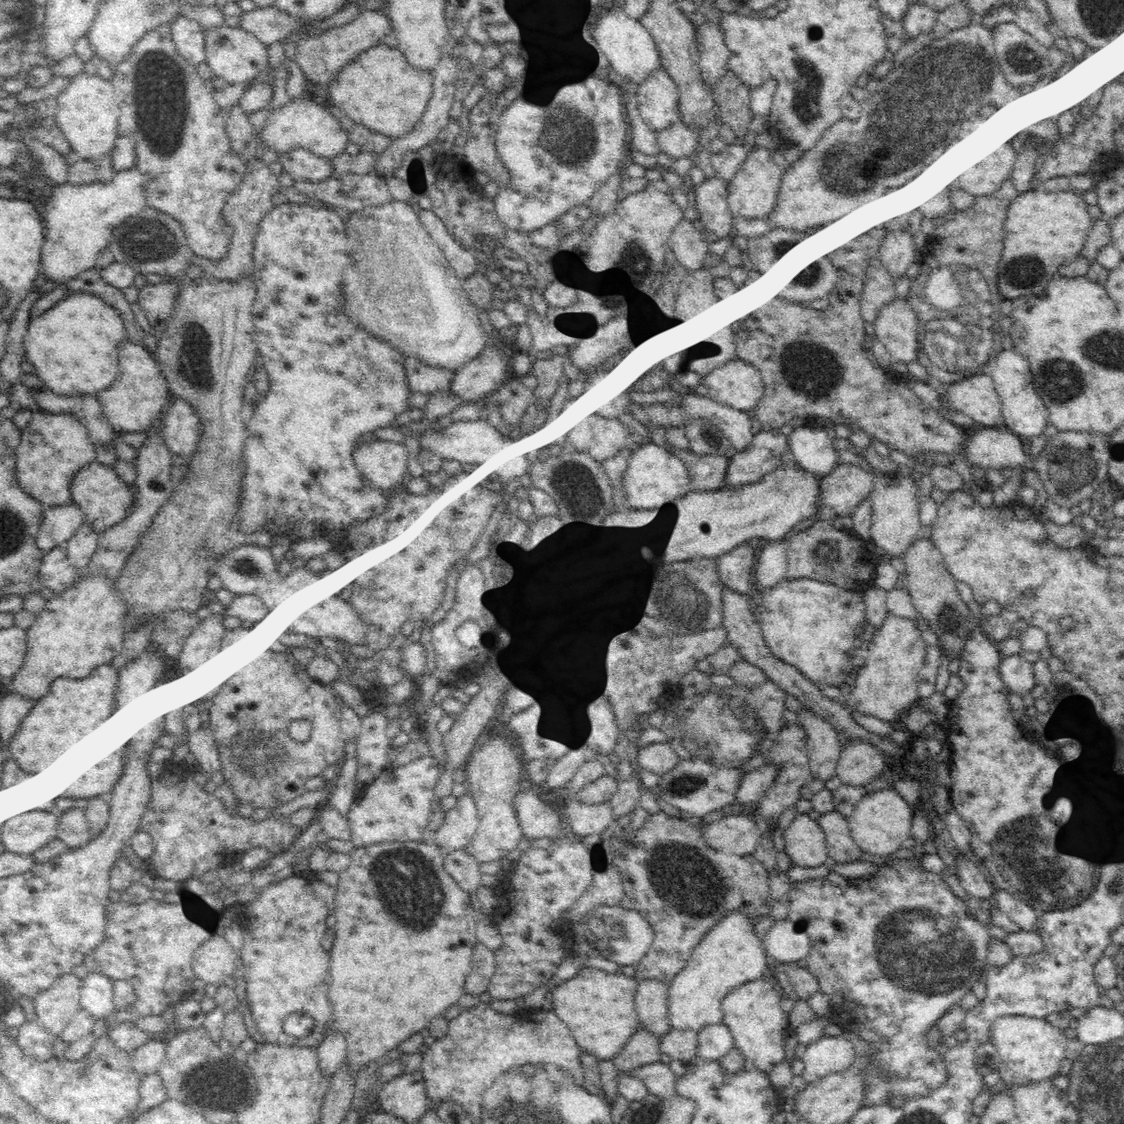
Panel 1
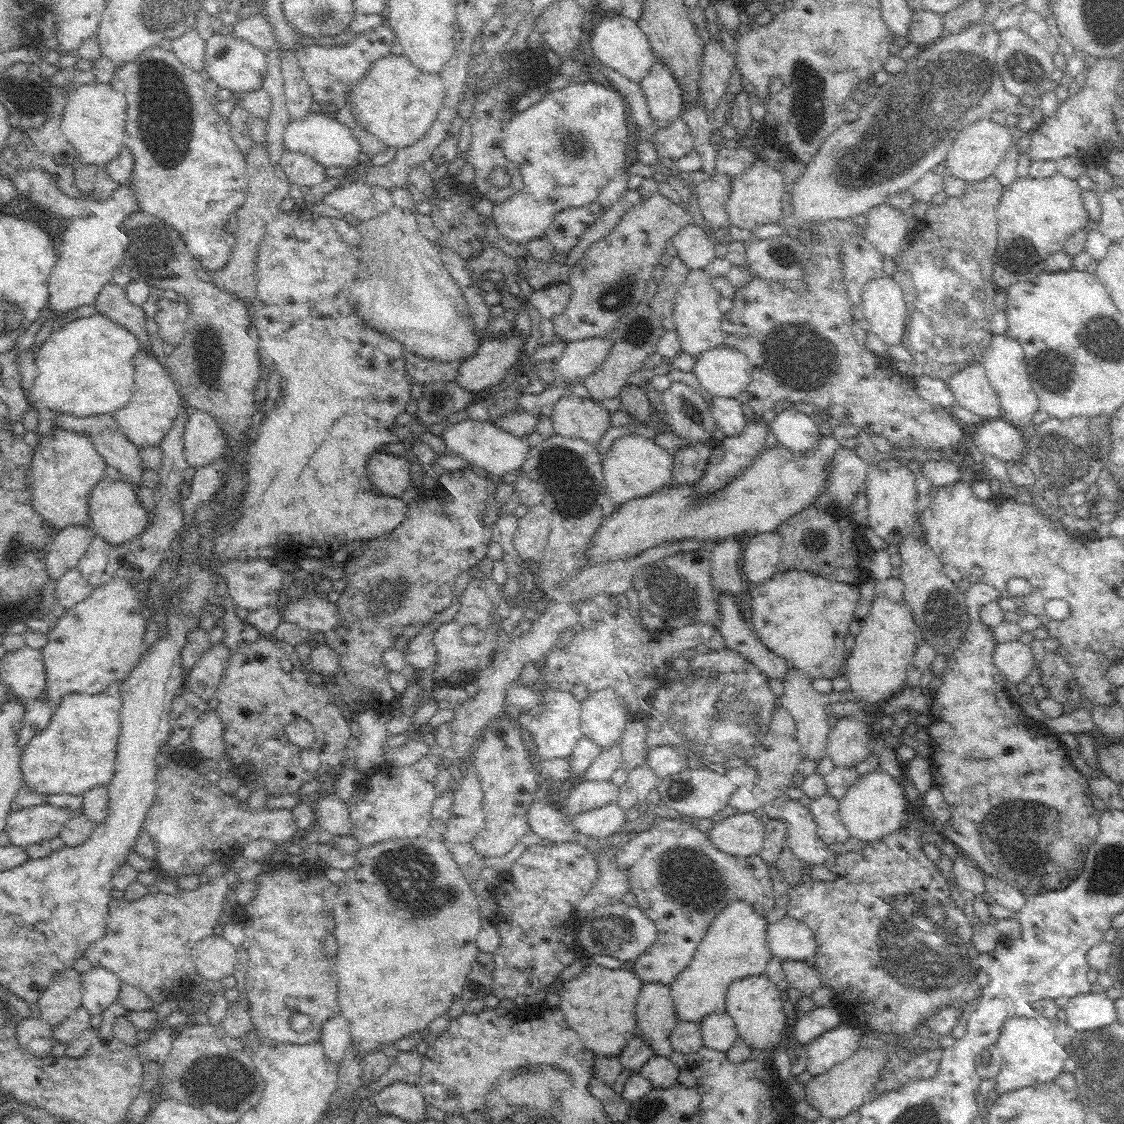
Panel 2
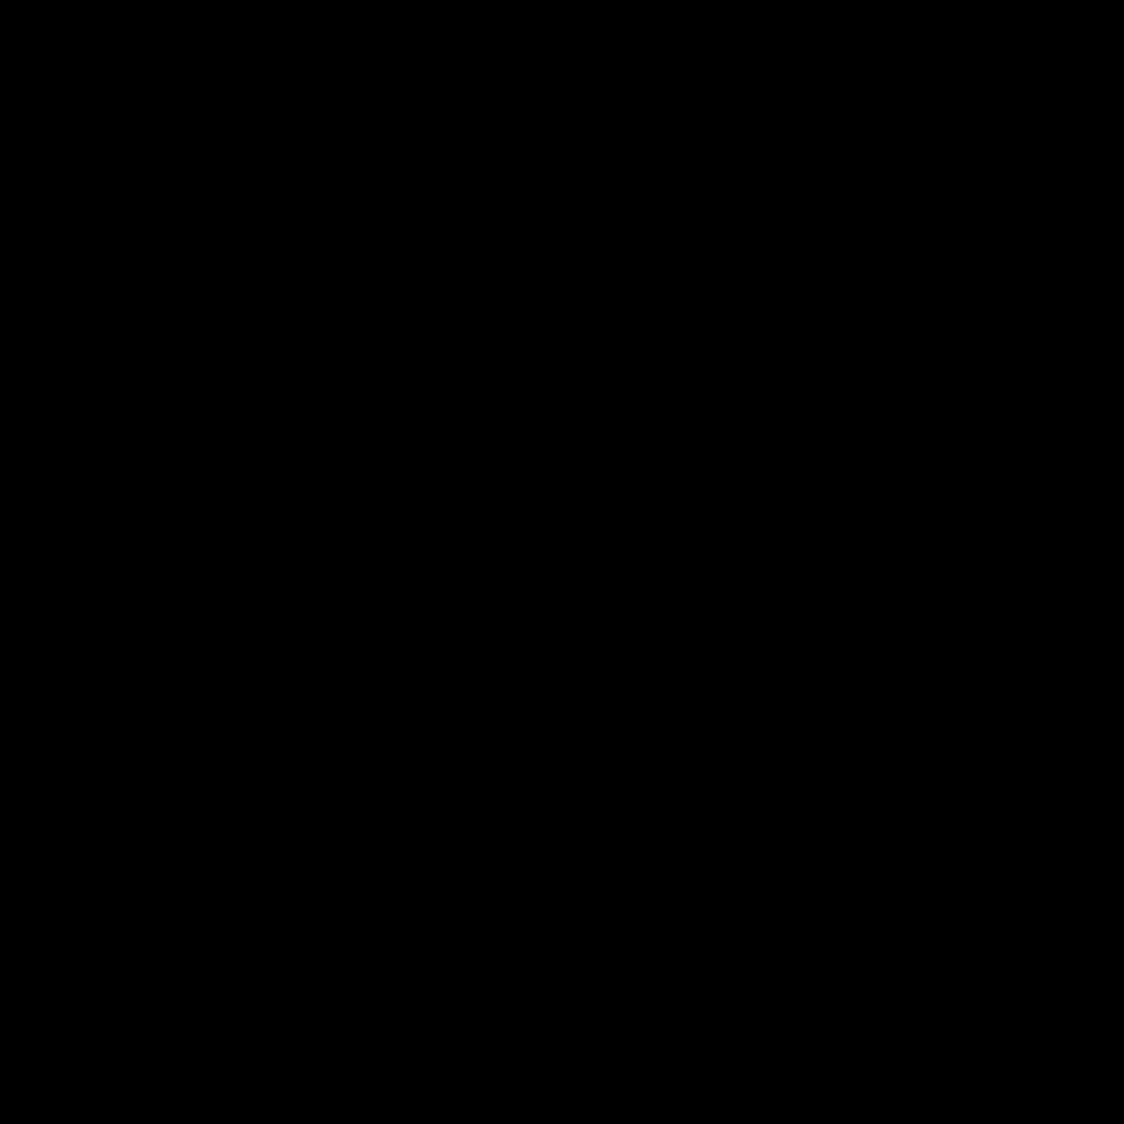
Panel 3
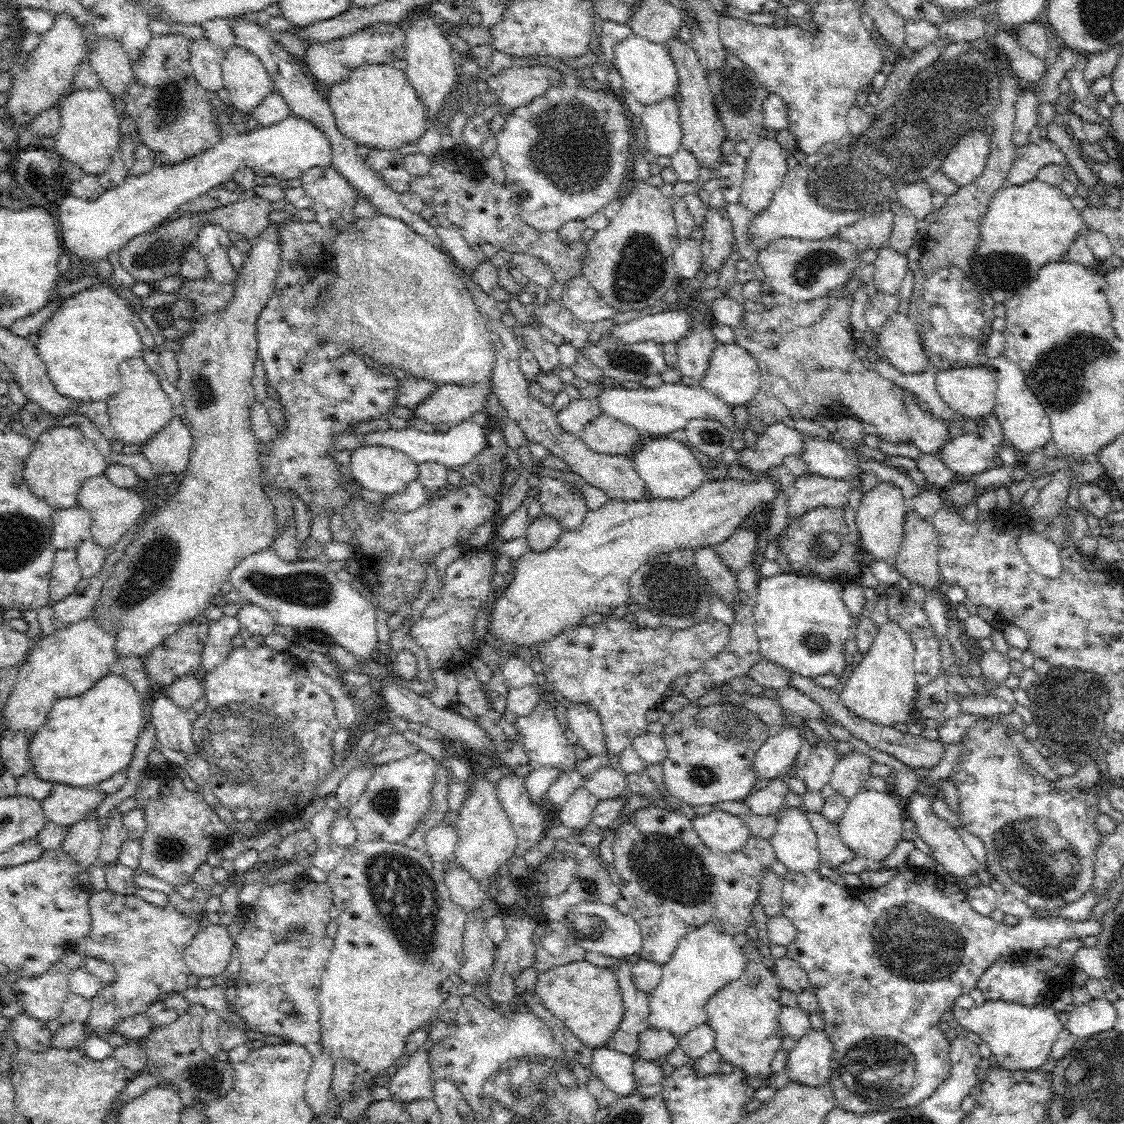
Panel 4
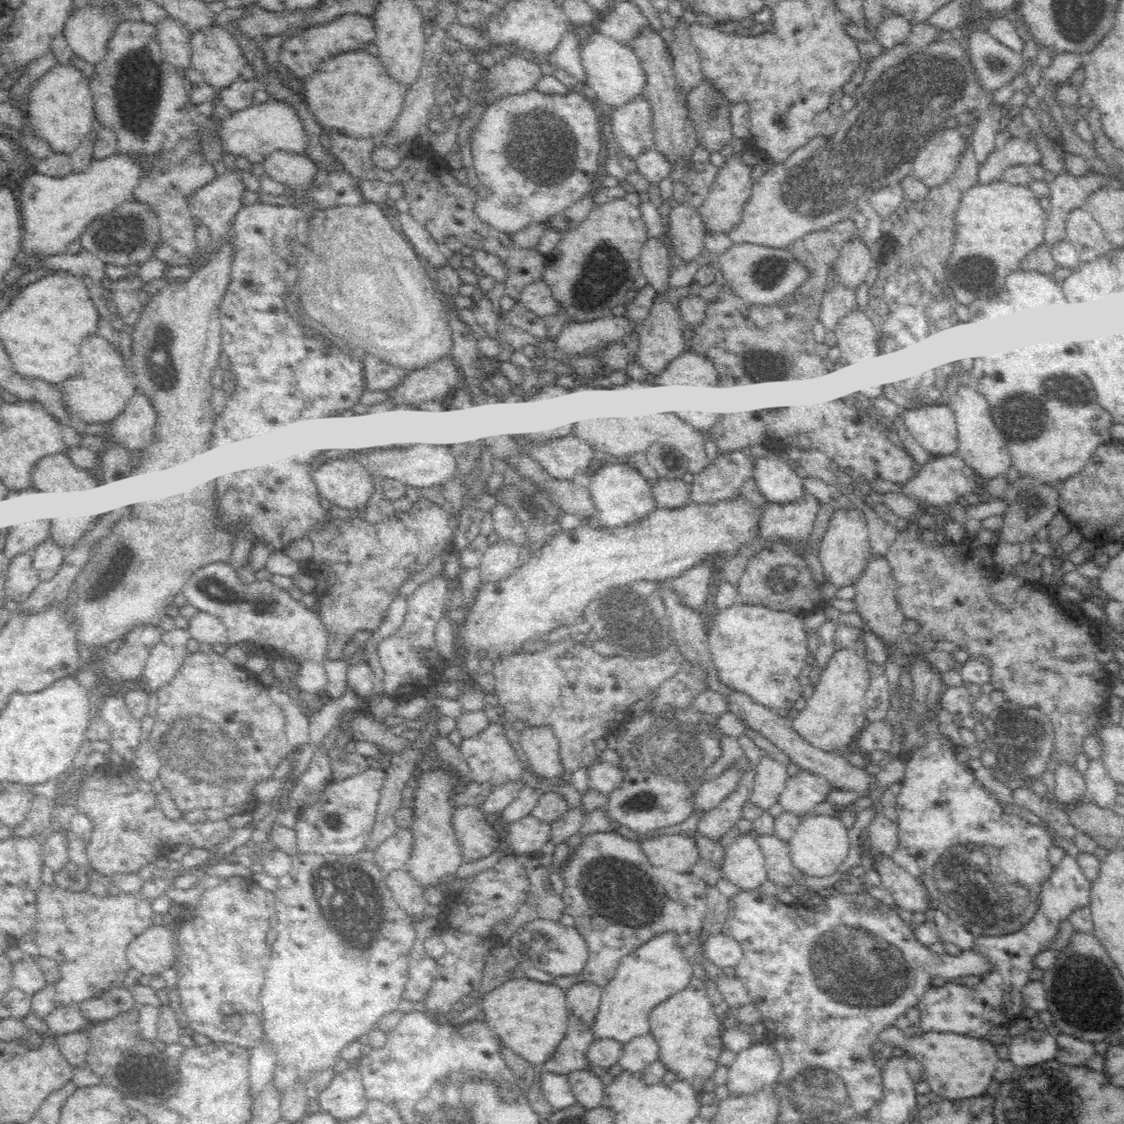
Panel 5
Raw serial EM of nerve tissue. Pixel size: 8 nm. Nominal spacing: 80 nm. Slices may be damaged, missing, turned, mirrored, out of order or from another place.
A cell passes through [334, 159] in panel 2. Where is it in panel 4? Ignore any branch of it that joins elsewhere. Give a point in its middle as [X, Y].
[90, 231]

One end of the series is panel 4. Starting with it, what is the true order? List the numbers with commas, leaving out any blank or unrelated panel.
4, 5, 1, 2

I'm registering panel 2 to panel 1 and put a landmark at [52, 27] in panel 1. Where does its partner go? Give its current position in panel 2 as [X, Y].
[54, 34]

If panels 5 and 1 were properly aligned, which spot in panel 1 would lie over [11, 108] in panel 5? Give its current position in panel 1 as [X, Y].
[33, 118]

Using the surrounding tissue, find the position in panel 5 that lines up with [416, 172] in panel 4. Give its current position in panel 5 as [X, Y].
[383, 160]

